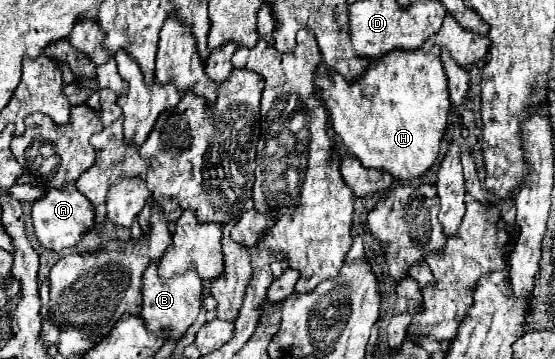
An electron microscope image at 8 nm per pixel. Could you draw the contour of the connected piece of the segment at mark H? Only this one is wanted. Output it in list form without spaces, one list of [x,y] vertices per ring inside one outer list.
[[[395,50],[387,54],[383,60],[373,62],[365,70],[365,74],[353,82],[349,82],[343,74],[327,74],[321,70],[321,66],[317,66],[315,96],[327,108],[331,128],[335,130],[335,134],[343,140],[349,152],[361,160],[363,166],[387,170],[393,178],[407,182],[411,178],[419,178],[421,174],[425,174],[437,160],[441,138],[447,126],[447,112],[451,106],[447,78],[439,56],[423,50]]]

